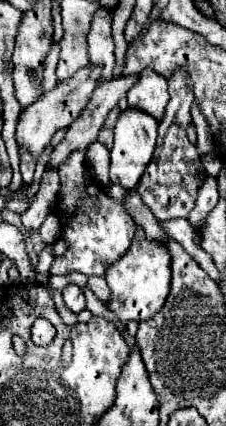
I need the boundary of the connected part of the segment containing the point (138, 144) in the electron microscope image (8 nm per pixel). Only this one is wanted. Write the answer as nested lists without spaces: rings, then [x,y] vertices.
[[[127,109],[119,115],[119,121],[115,125],[115,143],[111,149],[111,165],[109,165],[109,177],[113,183],[125,187],[125,189],[135,189],[139,183],[139,177],[143,175],[147,163],[153,157],[155,149],[155,139],[157,139],[157,121],[151,119],[151,115],[143,115],[143,111]]]

